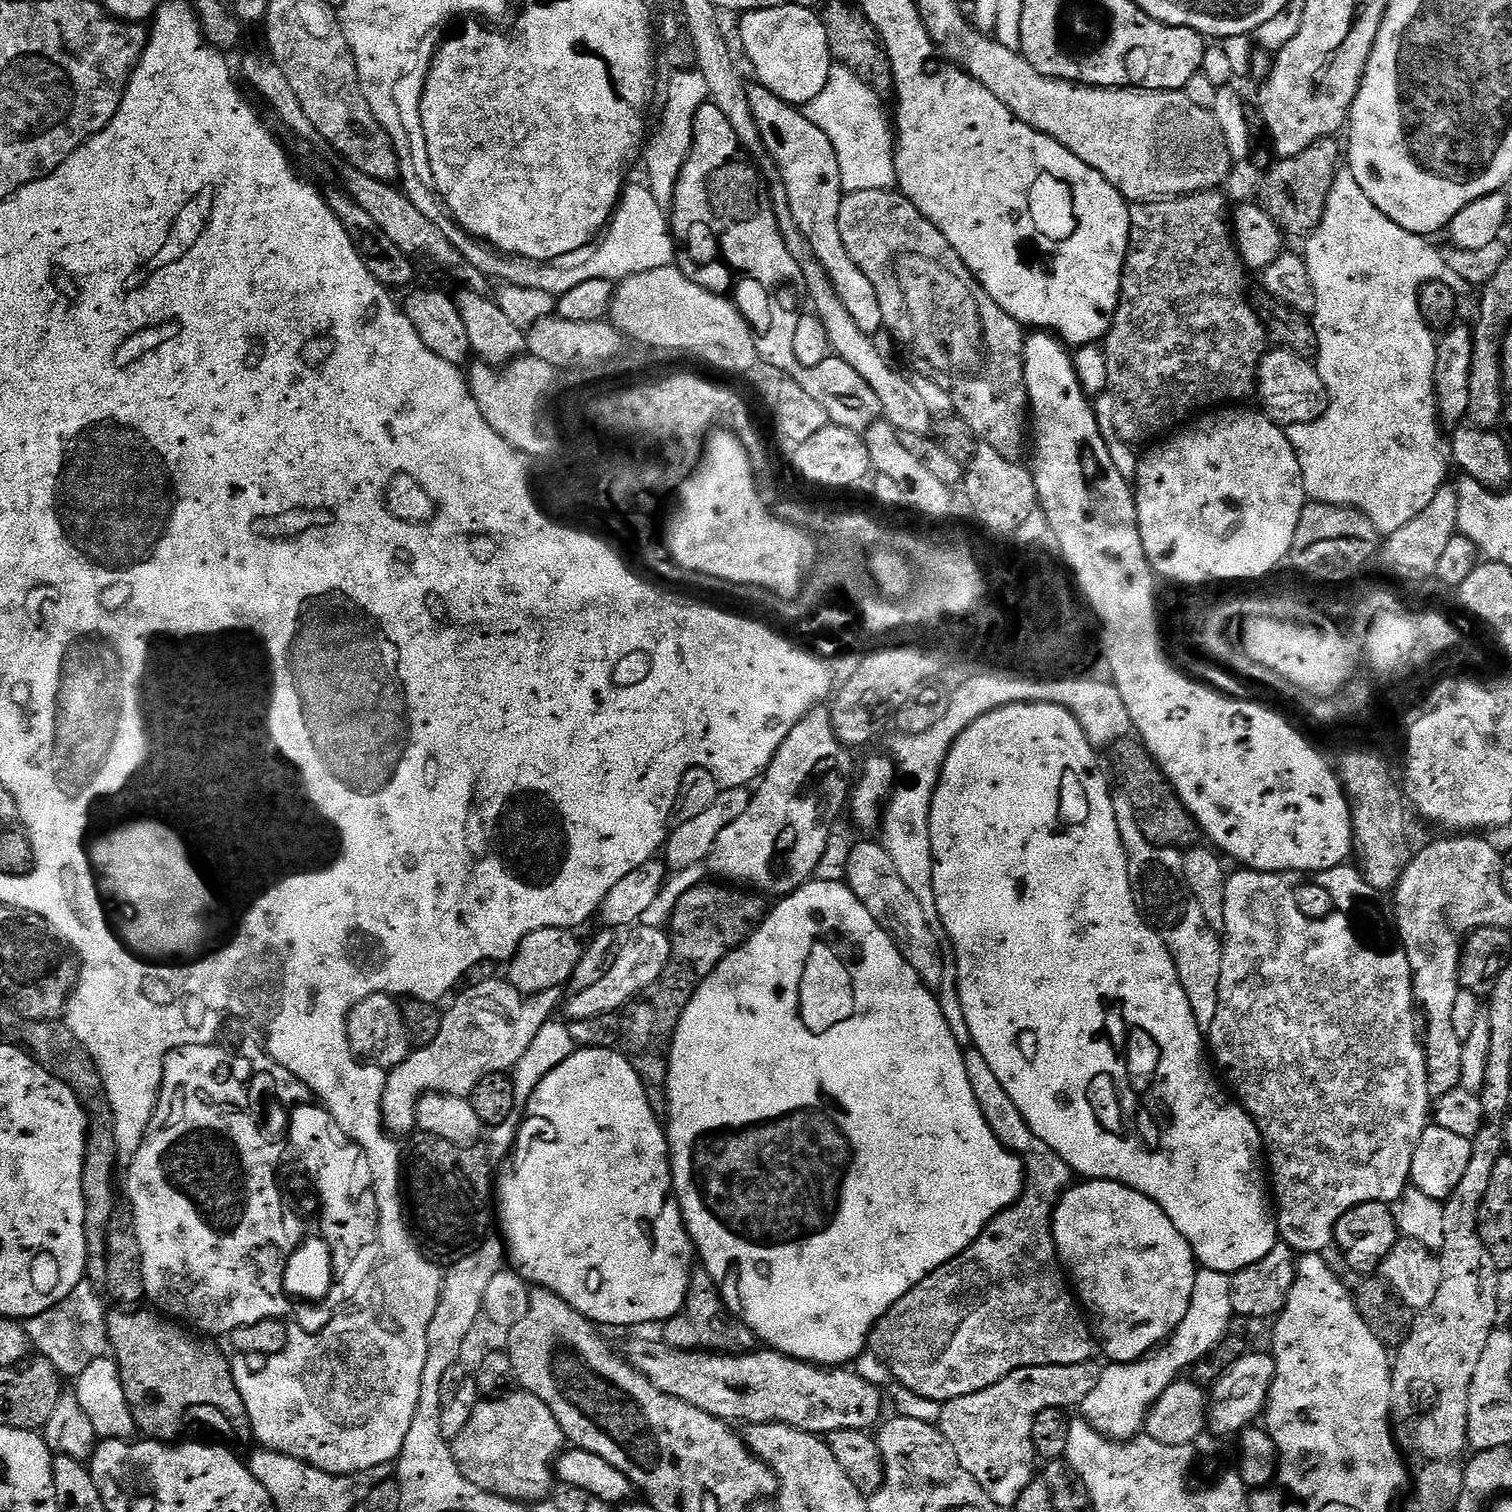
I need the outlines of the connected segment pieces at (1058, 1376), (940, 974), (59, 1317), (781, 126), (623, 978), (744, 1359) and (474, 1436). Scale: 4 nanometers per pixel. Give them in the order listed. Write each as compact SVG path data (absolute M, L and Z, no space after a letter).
M1089 1362L1074 1366L1023 1368L1017 1372L1011 1372L1004 1380L1000 1380L986 1390L978 1390L974 1394L954 1398L941 1407L944 1409L940 1412L938 1427L940 1433L950 1442L952 1449L956 1451L956 1463L964 1471L969 1472L984 1487L986 1494L990 1494L990 1498L994 1498L994 1502L1001 1504L1004 1509L1011 1509L1026 1490L1026 1486L1034 1479L1032 1471L1035 1470L1037 1461L1033 1459L1033 1449L1028 1447L1032 1442L1032 1419L1047 1408L1069 1410L1068 1408L1074 1407L1075 1404L1076 1407L1083 1405L1086 1394L1090 1394L1101 1373L1101 1369L1095 1368L1094 1365L1095 1363Z
M864 838L861 844L852 844L846 883L852 893L864 903L866 910L874 914L876 921L884 925L899 941L900 952L927 988L939 989L939 984L944 980L944 956L940 953L941 937L934 930L930 930L930 922L926 922L926 914L922 911L922 902L918 902L918 898L910 894L910 886L902 882L894 866L894 858L890 858L883 843L876 841L875 844L868 839L872 838Z
M85 1280L62 1302L25 1321L24 1329L31 1345L41 1351L43 1359L50 1361L61 1377L77 1378L91 1362L109 1353L108 1312L104 1310L98 1292L93 1283Z
M756 82L748 88L750 110L758 122L760 140L765 153L780 167L779 183L784 185L793 221L798 222L798 232L808 236L814 247L824 244L824 232L832 232L842 199L840 167L834 146L814 122L810 122L799 107L779 100L769 88Z
M637 927L632 937L619 945L617 962L606 973L606 978L586 990L575 993L567 1001L569 1021L598 1018L602 1014L619 1013L628 1007L640 993L645 992L661 976L664 968L672 958L672 938L667 931L660 928Z
M656 1340L630 1341L627 1363L637 1368L659 1392L678 1398L722 1421L744 1420L745 1425L789 1424L791 1428L801 1428L815 1434L829 1434L840 1430L872 1430L872 1427L875 1429L881 1423L880 1411L884 1408L884 1400L880 1397L881 1389L866 1382L866 1378L847 1367L809 1364L807 1360L796 1360L792 1356L783 1356L781 1352L771 1350L753 1350L743 1354L713 1354L707 1350L683 1352Z
M523 1390L513 1391L503 1398L488 1398L480 1403L484 1404L471 1409L469 1424L450 1444L461 1473L471 1482L473 1489L481 1493L499 1496L509 1502L538 1499L552 1484L551 1464L560 1446L566 1442L553 1411L536 1395Z

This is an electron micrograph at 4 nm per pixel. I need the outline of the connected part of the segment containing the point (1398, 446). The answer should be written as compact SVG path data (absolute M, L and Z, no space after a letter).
M1347 170L1337 171L1334 186L1330 186L1328 208L1320 220L1320 225L1307 237L1306 243L1308 245L1302 249L1302 255L1312 279L1312 295L1316 301L1314 363L1316 371L1320 373L1324 383L1324 389L1328 392L1328 403L1324 409L1324 415L1320 419L1309 424L1289 424L1286 428L1288 441L1294 450L1302 474L1305 497L1309 501L1318 503L1356 508L1368 516L1380 534L1402 530L1402 526L1406 526L1406 522L1418 518L1418 514L1422 514L1422 510L1426 510L1426 506L1430 506L1430 502L1434 502L1434 494L1438 494L1438 490L1445 487L1447 480L1444 479L1447 478L1448 466L1450 467L1450 448L1446 443L1446 436L1444 438L1440 433L1442 421L1436 407L1436 345L1438 336L1424 321L1420 309L1420 290L1425 283L1432 283L1435 280L1456 286L1461 283L1461 278L1458 274L1454 274L1454 270L1450 270L1441 249L1438 250L1434 245L1428 244L1432 242L1423 236L1414 234L1410 230L1402 230L1402 226L1398 226L1398 222L1386 218L1386 214L1382 214L1382 210L1378 210L1374 206L1374 202L1370 202L1370 198L1366 198L1366 194L1362 190L1362 186L1358 186L1354 174Z

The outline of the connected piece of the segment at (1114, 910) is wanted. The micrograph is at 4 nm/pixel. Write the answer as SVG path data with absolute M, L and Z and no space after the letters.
M1017 703L1006 705L978 718L958 739L953 742L952 749L944 763L944 771L940 774L940 785L936 787L933 802L936 804L936 813L930 814L930 834L932 835L932 869L934 870L934 894L938 902L938 914L943 935L952 939L956 947L956 988L960 991L960 1012L964 1015L964 1024L972 1035L971 1043L986 1058L990 1070L994 1070L994 1076L998 1082L1002 1082L1002 1088L1018 1106L1022 1118L1027 1122L1028 1129L1050 1150L1054 1150L1065 1162L1071 1166L1077 1177L1089 1180L1117 1180L1119 1184L1130 1186L1142 1194L1146 1194L1159 1208L1174 1222L1174 1226L1190 1242L1192 1253L1203 1267L1215 1272L1235 1274L1266 1258L1270 1250L1278 1242L1278 1220L1274 1215L1274 1204L1270 1199L1269 1189L1266 1187L1266 1153L1264 1139L1260 1136L1260 1128L1256 1125L1251 1114L1247 1112L1243 1104L1237 1102L1222 1087L1221 1081L1208 1073L1208 1068L1200 1064L1200 1055L1205 1055L1206 1040L1202 1035L1202 1029L1194 1018L1194 1010L1190 1006L1190 998L1186 998L1186 990L1180 981L1180 971L1176 969L1176 958L1171 948L1164 944L1159 932L1146 922L1141 905L1138 903L1136 893L1132 891L1132 878L1128 873L1127 852L1124 849L1122 838L1119 836L1118 824L1115 822L1115 812L1112 806L1113 789L1108 788L1108 780L1096 761L1097 749L1089 742L1088 736L1082 730L1082 726L1076 721L1076 712L1071 707L1054 704Z

